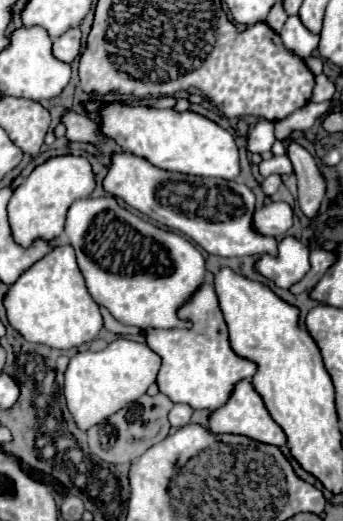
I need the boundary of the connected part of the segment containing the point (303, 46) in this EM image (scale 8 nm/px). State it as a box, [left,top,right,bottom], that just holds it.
[280,16,320,60]

